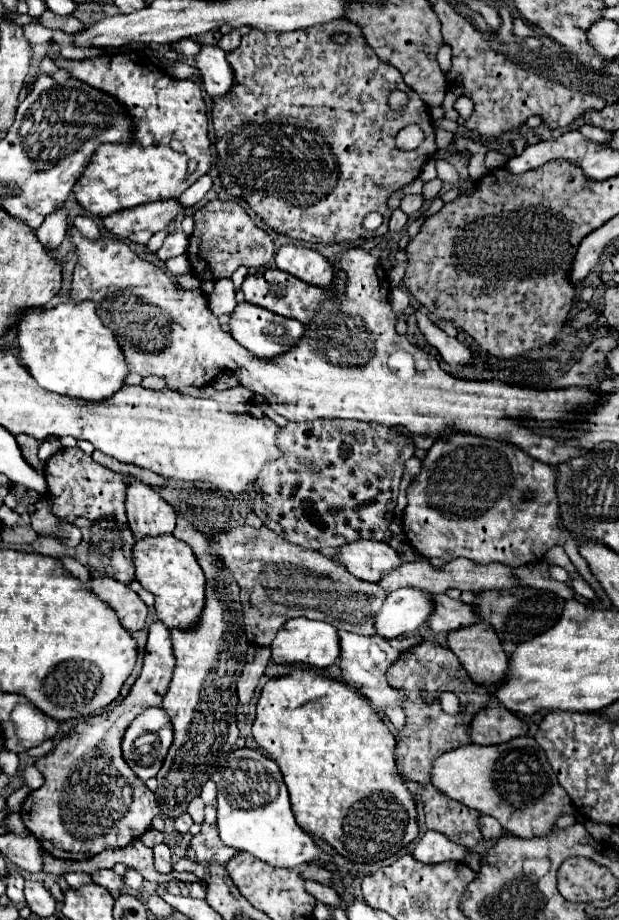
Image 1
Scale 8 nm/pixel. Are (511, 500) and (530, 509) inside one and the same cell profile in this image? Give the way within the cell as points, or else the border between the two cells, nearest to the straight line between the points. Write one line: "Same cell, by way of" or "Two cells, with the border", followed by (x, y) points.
Same cell, by way of (520, 506)

